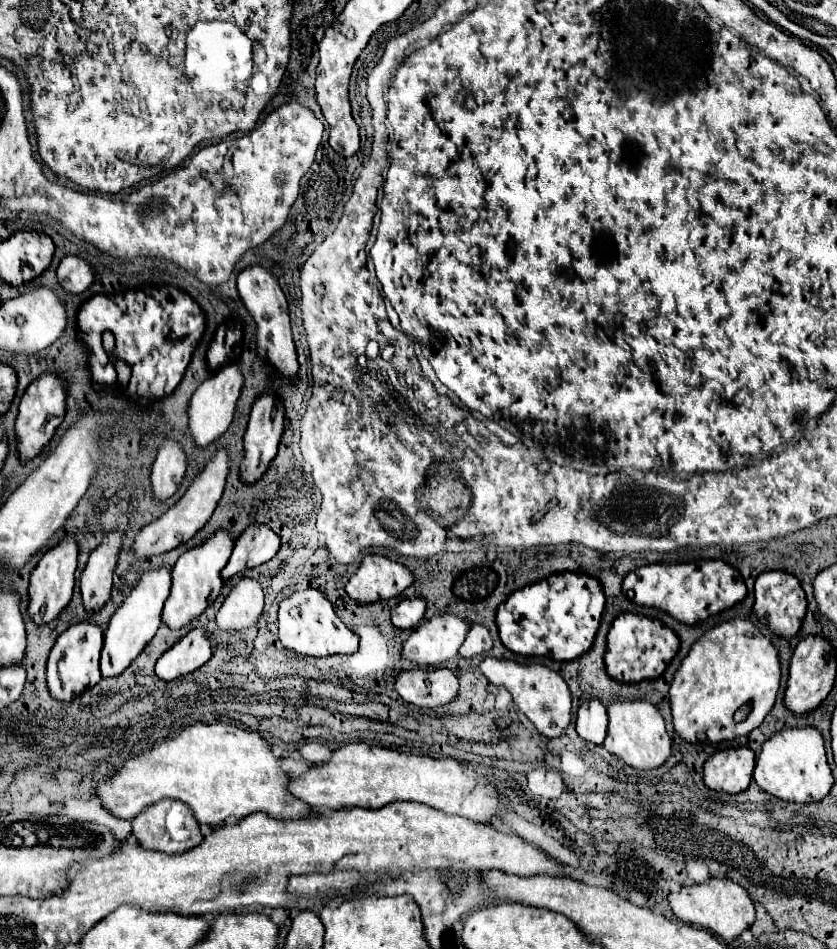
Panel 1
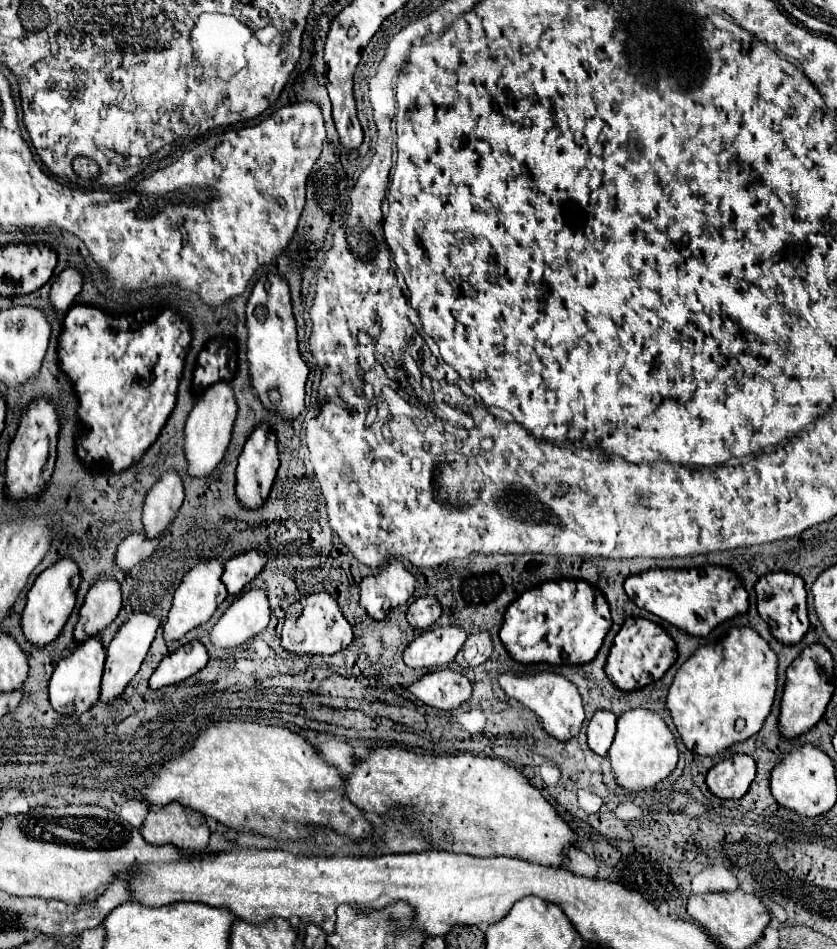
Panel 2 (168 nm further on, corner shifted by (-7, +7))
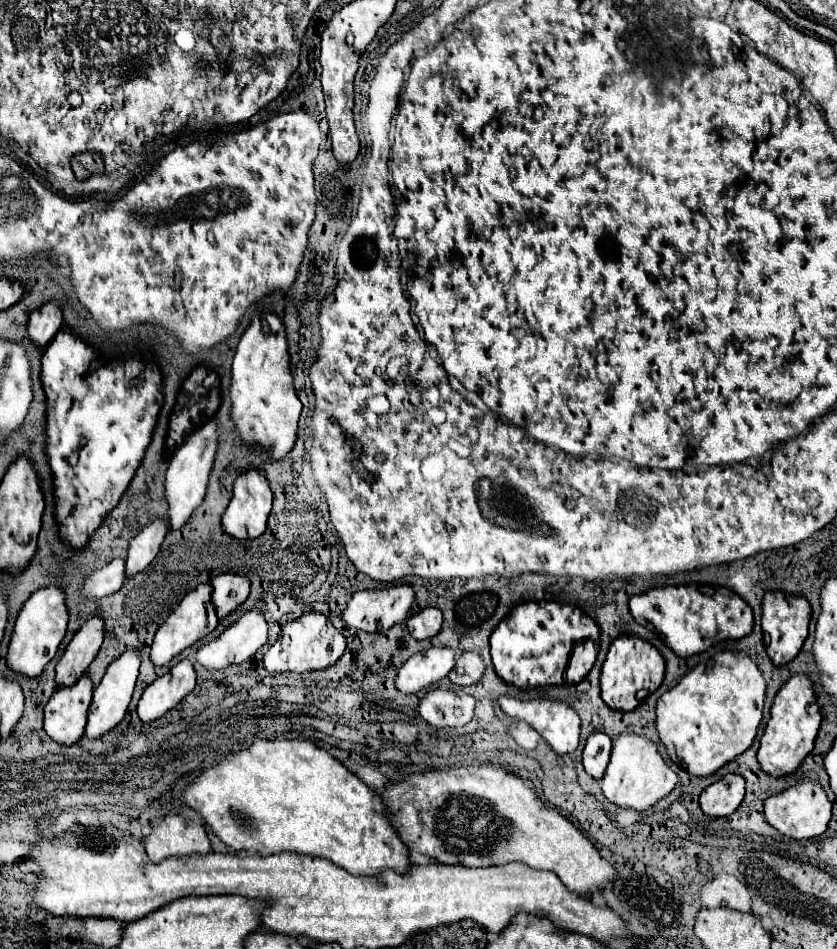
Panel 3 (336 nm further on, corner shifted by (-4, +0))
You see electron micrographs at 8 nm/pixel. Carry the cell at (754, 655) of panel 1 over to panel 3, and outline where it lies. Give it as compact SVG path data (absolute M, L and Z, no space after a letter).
M723 650L715 660L697 664L657 702L657 730L673 762L695 776L711 776L743 754L755 740L767 682L743 652Z

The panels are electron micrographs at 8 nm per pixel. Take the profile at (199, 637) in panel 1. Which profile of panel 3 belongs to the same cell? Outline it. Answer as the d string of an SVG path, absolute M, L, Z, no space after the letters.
M181 660L169 668L167 674L149 684L139 700L137 714L143 722L161 718L167 710L177 706L193 688L197 672L191 660Z

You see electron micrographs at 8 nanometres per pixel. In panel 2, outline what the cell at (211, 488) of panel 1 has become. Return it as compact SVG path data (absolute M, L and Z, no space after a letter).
M132 533L128 535L120 545L118 545L118 551L116 551L116 567L118 569L132 569L136 563L144 561L146 557L150 557L156 547L158 547L158 537L156 539L144 539L144 533Z

